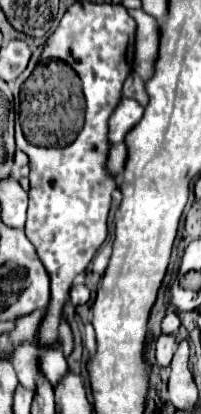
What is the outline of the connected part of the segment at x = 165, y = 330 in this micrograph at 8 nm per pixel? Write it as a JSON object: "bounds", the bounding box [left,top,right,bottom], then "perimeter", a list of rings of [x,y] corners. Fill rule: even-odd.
{"bounds":[162,312,180,334],"perimeter":[[[174,312],[166,314],[166,318],[162,320],[162,334],[174,334],[178,328],[180,328],[180,320],[178,320],[178,316],[176,316]]]}

